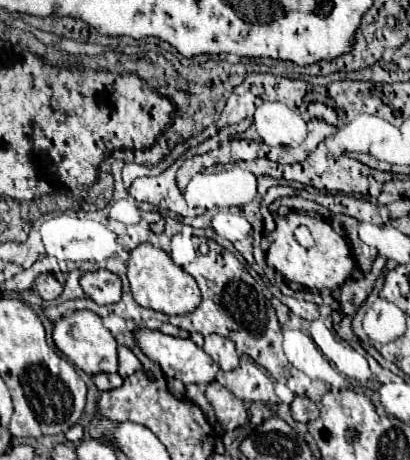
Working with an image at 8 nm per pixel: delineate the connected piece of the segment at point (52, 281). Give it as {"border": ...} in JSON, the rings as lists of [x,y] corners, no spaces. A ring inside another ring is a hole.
{"border":[[[40,274],[34,282],[34,290],[44,300],[56,300],[64,288],[52,274]]]}

